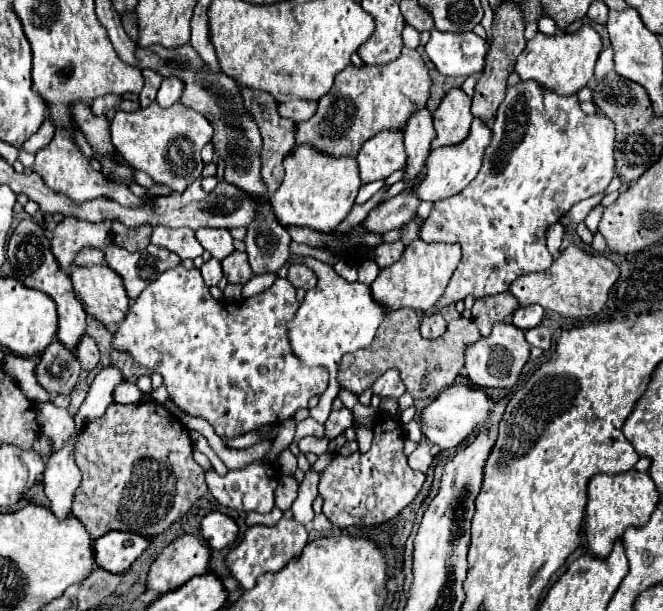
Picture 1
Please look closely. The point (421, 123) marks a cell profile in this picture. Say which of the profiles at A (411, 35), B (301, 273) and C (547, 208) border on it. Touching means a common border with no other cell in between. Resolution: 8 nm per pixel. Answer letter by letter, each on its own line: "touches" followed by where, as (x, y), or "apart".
A: apart
B: apart
C: apart

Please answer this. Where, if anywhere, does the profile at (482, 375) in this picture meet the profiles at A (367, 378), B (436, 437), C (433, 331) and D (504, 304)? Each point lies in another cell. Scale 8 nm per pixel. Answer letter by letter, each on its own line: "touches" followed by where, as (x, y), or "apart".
A: touches (466, 347)
B: touches (480, 387)
C: apart
D: touches (492, 327)

